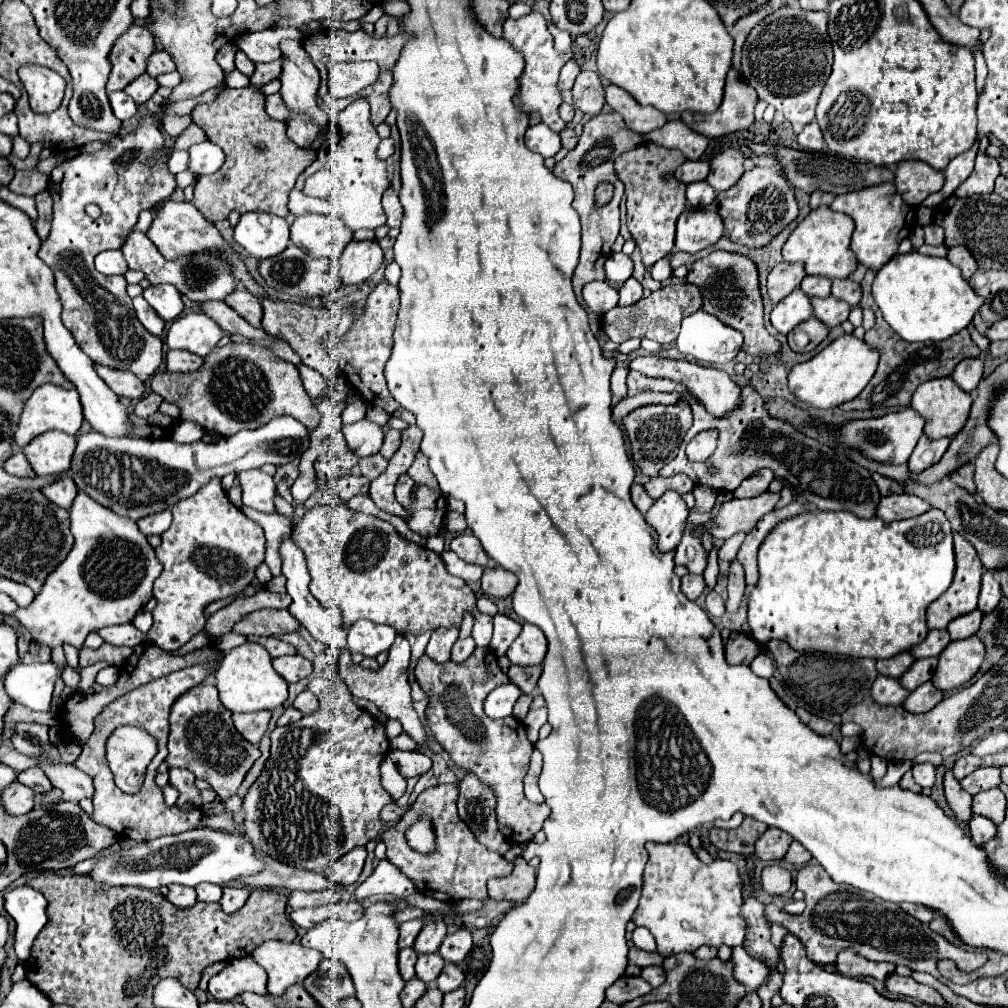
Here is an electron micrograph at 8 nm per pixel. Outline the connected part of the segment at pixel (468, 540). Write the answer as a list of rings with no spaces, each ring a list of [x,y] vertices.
[[[459,534],[451,540],[451,550],[465,562],[469,564],[477,564],[483,568],[495,568],[497,564],[493,560],[489,560],[489,556],[485,556],[481,544],[477,544],[477,540],[471,534]]]

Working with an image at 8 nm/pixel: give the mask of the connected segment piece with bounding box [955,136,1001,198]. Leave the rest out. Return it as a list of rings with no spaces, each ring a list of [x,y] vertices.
[[[981,136],[981,144],[979,144],[979,152],[975,158],[975,168],[973,174],[955,190],[957,196],[971,196],[971,194],[985,194],[985,192],[993,192],[993,182],[995,178],[1001,174],[999,162],[997,158],[987,156],[987,146],[989,146],[989,138]]]

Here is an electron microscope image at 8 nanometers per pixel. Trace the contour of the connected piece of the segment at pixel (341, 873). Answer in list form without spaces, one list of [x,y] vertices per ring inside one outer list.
[[[365,846],[353,848],[351,852],[347,852],[345,856],[341,856],[337,862],[333,862],[329,866],[329,872],[327,872],[329,880],[333,880],[337,884],[345,884],[345,886],[353,884],[359,878],[361,870],[363,870],[365,856],[367,856]]]

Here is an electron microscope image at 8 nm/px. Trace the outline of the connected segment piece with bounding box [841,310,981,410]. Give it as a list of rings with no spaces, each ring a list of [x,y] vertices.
[[[875,312],[877,320],[875,326],[871,330],[865,332],[865,342],[879,352],[879,366],[875,376],[871,378],[871,382],[865,386],[865,390],[841,404],[843,410],[867,410],[867,408],[875,408],[875,406],[909,406],[911,396],[915,392],[915,388],[931,378],[943,378],[943,376],[951,376],[955,366],[965,360],[965,358],[977,358],[981,354],[979,346],[971,340],[967,330],[957,332],[955,336],[941,340],[941,342],[905,342],[901,340],[901,336],[897,336],[889,324],[885,324],[881,312]]]

